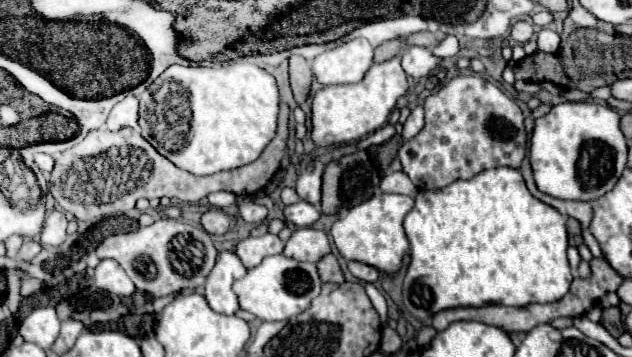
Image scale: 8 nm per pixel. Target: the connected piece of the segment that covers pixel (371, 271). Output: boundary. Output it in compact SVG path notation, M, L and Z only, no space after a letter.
M348 262L348 270L352 272L352 276L356 276L362 282L376 282L380 276L376 268L368 264L360 264L360 262Z

